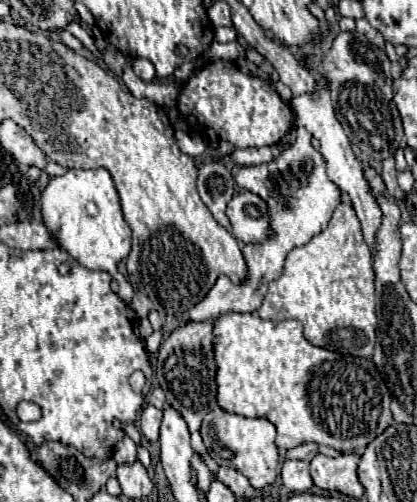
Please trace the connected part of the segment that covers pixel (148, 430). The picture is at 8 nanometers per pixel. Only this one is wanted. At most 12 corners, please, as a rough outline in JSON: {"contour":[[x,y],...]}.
{"contour":[[147,406],[139,428],[149,442],[159,440],[163,410]]}

